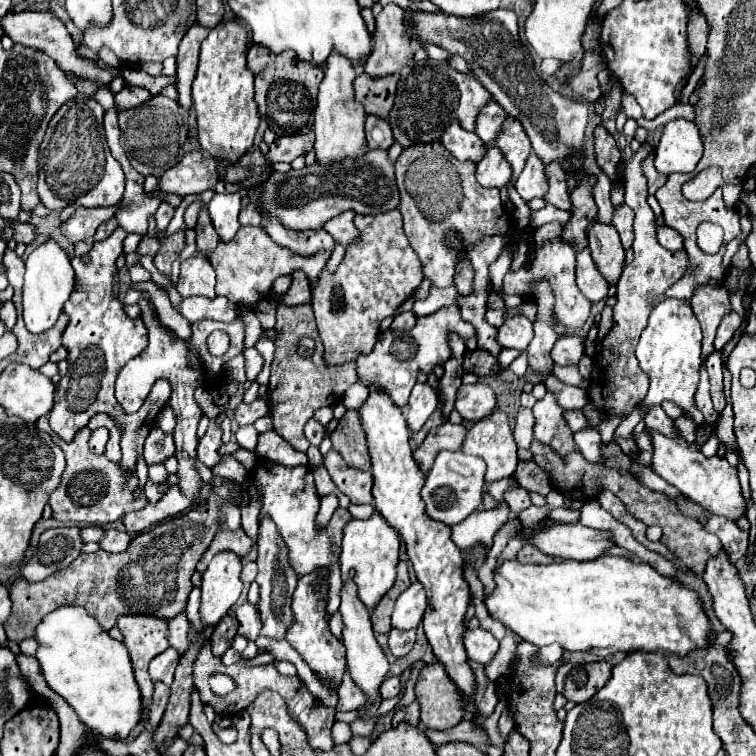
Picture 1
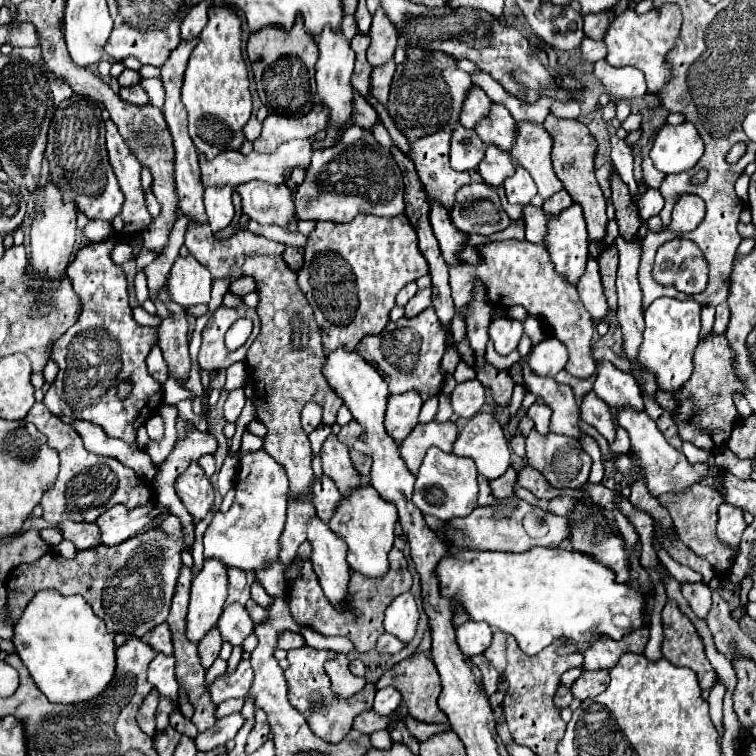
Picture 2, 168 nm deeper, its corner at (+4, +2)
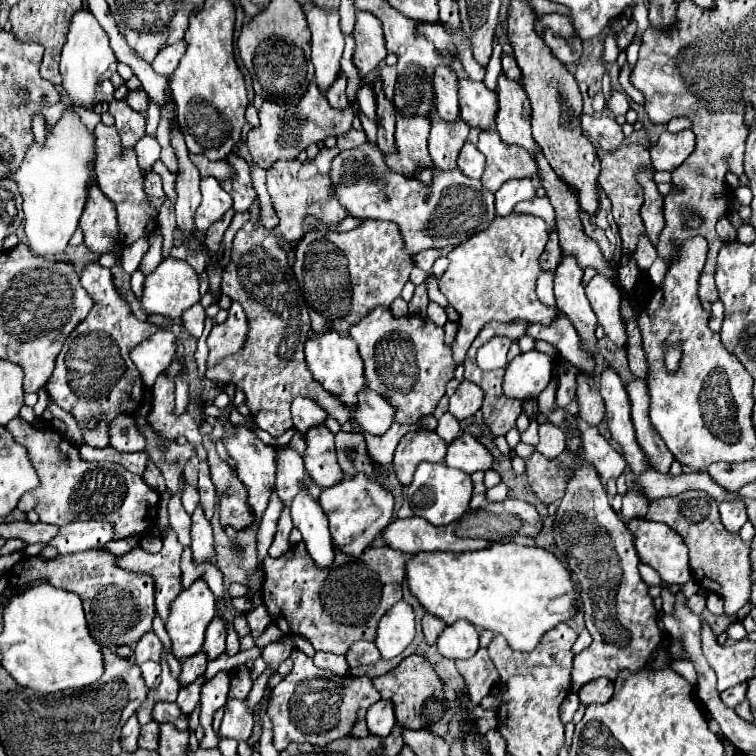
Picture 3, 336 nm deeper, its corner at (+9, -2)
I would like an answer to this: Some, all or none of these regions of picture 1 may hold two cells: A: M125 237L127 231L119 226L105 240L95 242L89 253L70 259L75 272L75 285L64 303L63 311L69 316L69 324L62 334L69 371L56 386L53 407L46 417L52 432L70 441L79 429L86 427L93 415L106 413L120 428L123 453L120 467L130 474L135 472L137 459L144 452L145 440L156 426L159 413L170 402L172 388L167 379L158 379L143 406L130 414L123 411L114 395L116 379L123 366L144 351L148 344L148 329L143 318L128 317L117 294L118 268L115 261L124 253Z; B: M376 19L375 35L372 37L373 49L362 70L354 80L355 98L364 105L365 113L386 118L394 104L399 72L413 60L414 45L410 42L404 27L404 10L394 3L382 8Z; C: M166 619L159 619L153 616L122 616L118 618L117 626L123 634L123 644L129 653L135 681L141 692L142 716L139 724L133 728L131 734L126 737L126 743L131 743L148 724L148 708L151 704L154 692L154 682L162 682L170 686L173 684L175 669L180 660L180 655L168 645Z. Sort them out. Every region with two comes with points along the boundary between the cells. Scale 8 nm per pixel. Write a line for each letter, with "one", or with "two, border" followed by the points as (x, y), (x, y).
A: one
B: two, border (362, 69), (373, 77), (397, 74)
C: two, border (169, 647), (157, 654), (148, 664), (148, 675), (154, 681)

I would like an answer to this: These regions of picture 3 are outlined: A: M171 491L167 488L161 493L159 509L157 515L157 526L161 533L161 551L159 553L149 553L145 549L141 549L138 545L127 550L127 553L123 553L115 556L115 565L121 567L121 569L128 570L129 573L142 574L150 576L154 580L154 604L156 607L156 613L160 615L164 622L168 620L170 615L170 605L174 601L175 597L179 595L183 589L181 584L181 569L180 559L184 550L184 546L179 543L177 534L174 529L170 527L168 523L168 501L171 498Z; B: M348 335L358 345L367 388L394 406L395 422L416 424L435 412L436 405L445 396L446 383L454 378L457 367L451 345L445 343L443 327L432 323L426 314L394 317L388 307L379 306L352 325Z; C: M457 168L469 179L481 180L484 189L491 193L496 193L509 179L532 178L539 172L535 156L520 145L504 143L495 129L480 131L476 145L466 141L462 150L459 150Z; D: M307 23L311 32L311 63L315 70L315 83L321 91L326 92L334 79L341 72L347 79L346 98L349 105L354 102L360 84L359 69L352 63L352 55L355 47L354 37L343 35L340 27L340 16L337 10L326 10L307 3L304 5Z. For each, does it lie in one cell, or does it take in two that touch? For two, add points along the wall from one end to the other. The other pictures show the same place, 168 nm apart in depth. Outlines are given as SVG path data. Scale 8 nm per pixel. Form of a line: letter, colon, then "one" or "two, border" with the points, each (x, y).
A: one
B: one
C: two, border (476, 145), (476, 148), (484, 156), (484, 170), (481, 179)
D: two, border (344, 35), (344, 46), (339, 60), (339, 69), (341, 71)

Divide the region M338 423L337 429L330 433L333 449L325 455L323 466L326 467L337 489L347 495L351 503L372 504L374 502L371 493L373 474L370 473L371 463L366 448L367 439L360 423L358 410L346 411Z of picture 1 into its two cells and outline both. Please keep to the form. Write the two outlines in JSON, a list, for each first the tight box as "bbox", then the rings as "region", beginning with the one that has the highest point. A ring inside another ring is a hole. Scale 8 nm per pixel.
[{"bbox":[330,410,370,472],"region":[[[358,410],[346,411],[338,423],[337,429],[330,433],[333,450],[343,456],[349,467],[360,469],[361,472],[370,472],[367,439],[360,423]]]},{"bbox":[323,449,374,504],"region":[[[333,449],[325,455],[323,466],[326,467],[337,489],[347,495],[351,503],[372,504],[374,502],[371,493],[372,473],[349,467],[343,456]]]}]

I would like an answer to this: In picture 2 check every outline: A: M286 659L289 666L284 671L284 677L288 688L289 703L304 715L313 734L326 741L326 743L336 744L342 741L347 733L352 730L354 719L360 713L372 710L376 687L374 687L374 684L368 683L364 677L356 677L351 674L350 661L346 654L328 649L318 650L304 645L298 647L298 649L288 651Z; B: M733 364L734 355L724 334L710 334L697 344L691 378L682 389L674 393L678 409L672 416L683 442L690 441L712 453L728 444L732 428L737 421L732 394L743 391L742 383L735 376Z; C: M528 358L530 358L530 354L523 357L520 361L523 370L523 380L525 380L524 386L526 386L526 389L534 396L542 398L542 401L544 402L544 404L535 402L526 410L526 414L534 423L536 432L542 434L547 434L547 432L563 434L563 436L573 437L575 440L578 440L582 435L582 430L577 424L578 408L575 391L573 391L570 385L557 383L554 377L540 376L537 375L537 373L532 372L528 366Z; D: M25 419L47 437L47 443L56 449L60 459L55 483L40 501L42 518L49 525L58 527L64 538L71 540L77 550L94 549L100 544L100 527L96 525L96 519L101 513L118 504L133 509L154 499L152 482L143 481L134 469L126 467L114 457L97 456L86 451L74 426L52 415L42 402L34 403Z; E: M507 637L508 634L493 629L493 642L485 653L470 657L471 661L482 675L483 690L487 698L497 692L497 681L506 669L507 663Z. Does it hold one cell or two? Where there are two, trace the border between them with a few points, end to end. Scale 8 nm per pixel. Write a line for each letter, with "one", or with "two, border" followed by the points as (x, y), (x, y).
A: two, border (338, 654), (325, 664), (325, 669), (330, 689), (339, 699), (351, 696), (367, 682)
B: one
C: two, border (543, 404), (551, 410), (550, 431)
D: two, border (95, 522), (67, 519), (61, 521), (56, 526)
E: two, border (483, 654), (486, 660), (500, 674)

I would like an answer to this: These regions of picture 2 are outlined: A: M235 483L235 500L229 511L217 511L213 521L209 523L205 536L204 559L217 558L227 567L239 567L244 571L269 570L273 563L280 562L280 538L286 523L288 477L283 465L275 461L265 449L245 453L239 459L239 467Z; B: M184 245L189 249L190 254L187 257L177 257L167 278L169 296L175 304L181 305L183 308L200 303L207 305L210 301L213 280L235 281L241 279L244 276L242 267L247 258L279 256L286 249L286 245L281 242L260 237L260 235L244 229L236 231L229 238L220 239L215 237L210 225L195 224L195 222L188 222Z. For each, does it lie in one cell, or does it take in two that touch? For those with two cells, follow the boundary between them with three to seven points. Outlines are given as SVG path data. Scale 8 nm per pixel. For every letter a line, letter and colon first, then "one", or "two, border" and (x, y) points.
A: one
B: two, border (189, 254), (207, 269), (213, 279)

